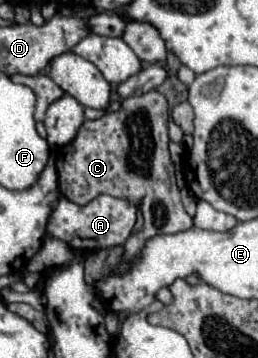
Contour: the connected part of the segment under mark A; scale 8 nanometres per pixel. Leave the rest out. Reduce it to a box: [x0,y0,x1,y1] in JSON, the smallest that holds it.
[47,195,137,249]

